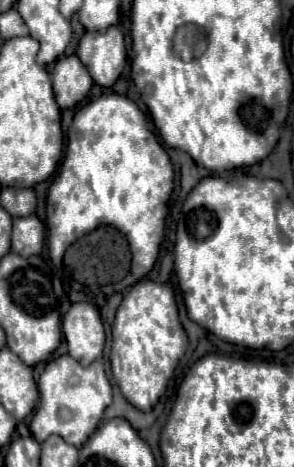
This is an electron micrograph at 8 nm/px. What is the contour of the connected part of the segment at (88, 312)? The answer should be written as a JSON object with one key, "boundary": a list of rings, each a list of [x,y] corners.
{"boundary":[[[77,302],[63,318],[63,334],[69,346],[69,354],[87,366],[101,358],[105,344],[105,330],[99,310],[89,302]]]}

